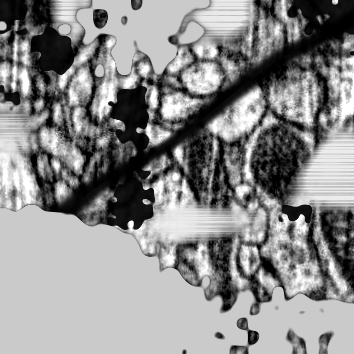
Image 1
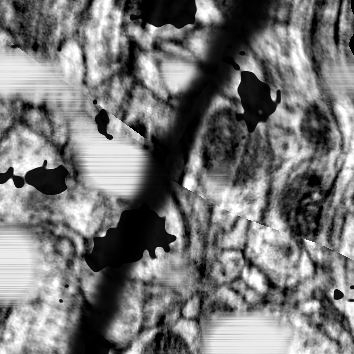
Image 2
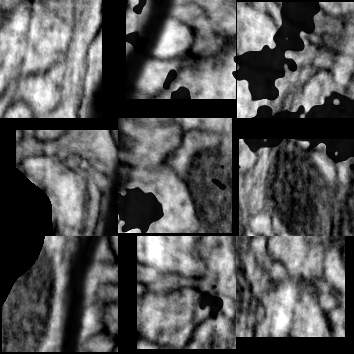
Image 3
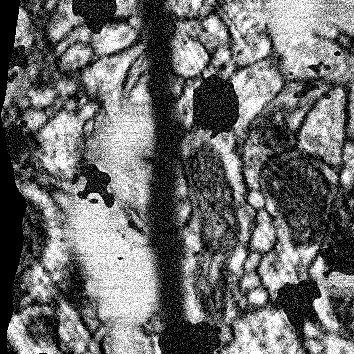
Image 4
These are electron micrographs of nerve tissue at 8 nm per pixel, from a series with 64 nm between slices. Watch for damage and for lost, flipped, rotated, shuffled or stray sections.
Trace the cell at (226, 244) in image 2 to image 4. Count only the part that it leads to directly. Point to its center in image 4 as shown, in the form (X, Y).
(263, 240)

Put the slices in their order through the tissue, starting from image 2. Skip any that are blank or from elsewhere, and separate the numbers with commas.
2, 1, 3, 4

